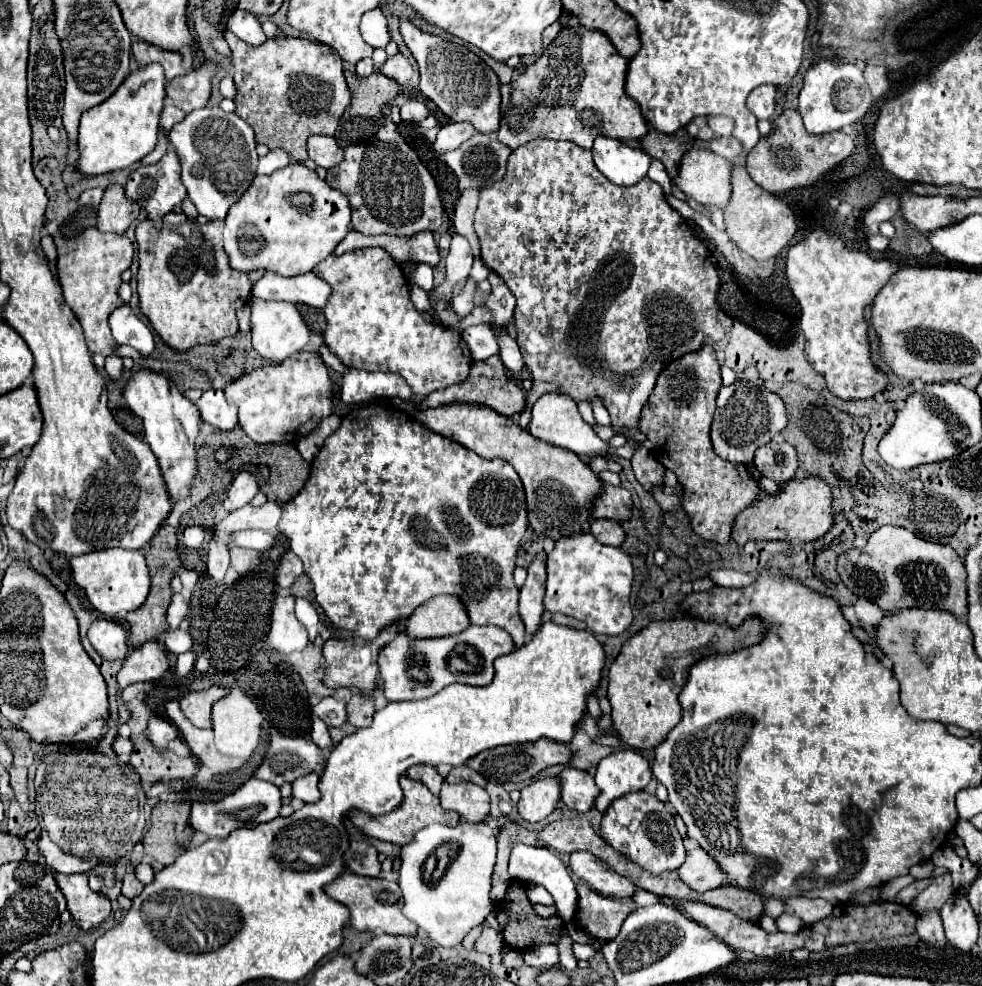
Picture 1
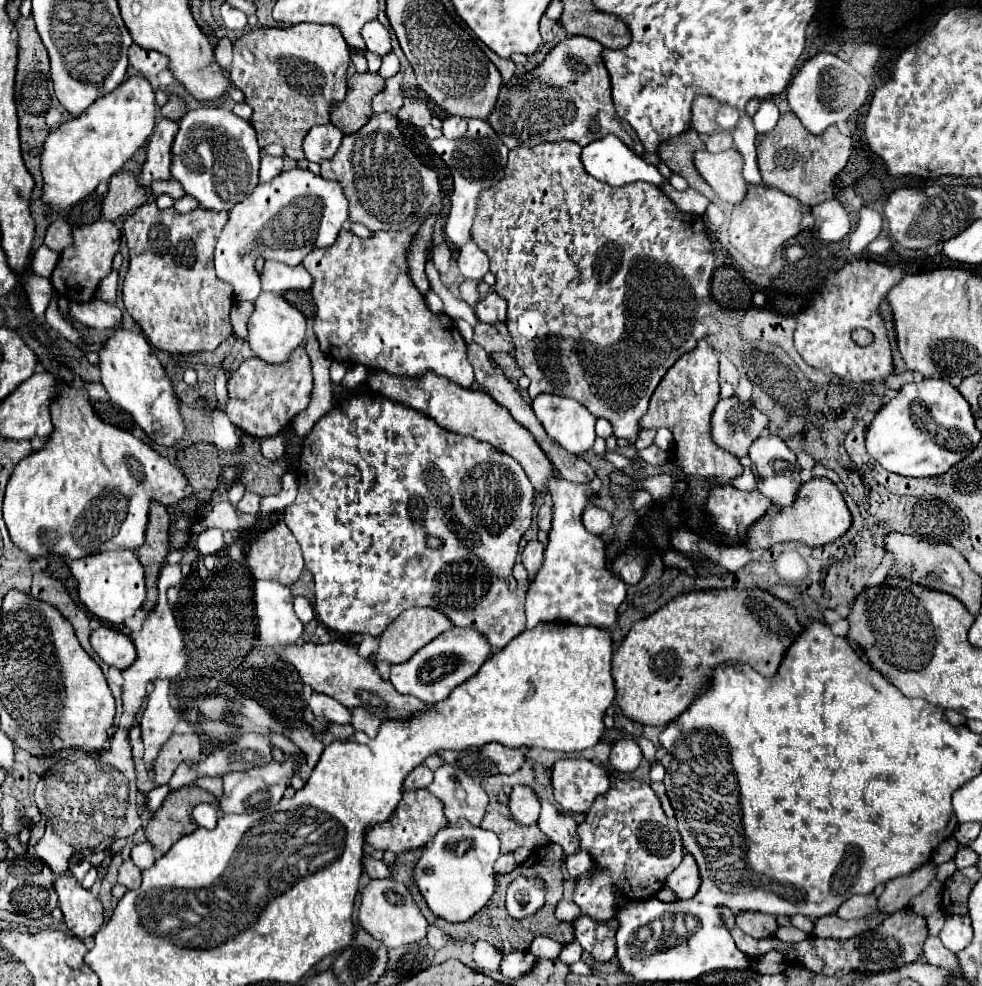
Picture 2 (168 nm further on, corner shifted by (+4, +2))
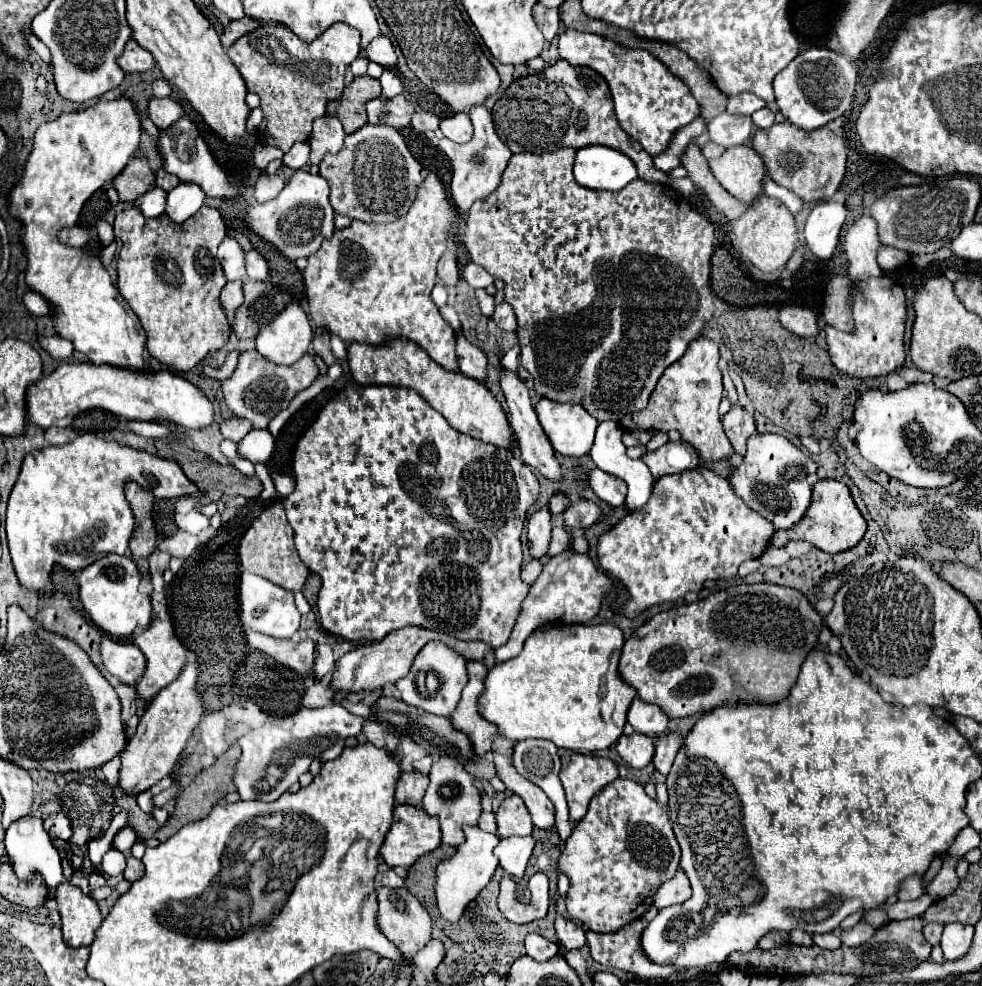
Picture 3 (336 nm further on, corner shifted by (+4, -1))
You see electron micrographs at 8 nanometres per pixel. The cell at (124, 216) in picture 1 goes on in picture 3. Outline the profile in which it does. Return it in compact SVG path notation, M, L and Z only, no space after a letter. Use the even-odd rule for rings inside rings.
M132 159L124 171L112 181L122 203L134 203L138 197L154 189L154 171L146 159Z

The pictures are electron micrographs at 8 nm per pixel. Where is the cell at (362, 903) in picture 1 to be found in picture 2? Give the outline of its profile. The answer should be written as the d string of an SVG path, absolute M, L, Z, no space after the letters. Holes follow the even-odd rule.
M392 878L370 880L370 884L364 886L362 904L358 910L358 924L376 940L384 942L386 948L400 948L412 942L420 942L426 938L426 930L428 930L428 920L414 904L410 890Z

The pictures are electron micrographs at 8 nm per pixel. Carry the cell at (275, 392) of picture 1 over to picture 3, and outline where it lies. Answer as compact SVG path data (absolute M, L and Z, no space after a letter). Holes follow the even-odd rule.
M246 351L238 357L234 373L226 381L222 381L222 393L228 409L234 415L248 419L254 429L266 429L268 423L282 409L286 409L300 391L308 389L316 377L318 377L318 367L310 353L306 353L294 365L286 367L286 365L274 365L272 361L264 359L258 351Z

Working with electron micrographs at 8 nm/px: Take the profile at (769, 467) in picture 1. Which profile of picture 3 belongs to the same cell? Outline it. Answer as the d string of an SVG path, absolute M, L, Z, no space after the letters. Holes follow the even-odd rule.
M756 433L754 437L750 437L744 463L736 467L736 471L732 471L728 477L734 491L744 499L744 503L760 515L768 517L768 521L772 521L776 529L788 529L804 517L810 505L814 479L814 459L806 451L792 445L786 437L774 433Z

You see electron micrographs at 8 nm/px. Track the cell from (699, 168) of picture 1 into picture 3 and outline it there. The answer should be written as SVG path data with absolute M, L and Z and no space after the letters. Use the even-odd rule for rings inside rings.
M730 147L720 157L708 161L708 165L718 183L738 201L744 201L744 205L750 205L762 195L762 179L766 177L766 169L762 157L752 147Z

